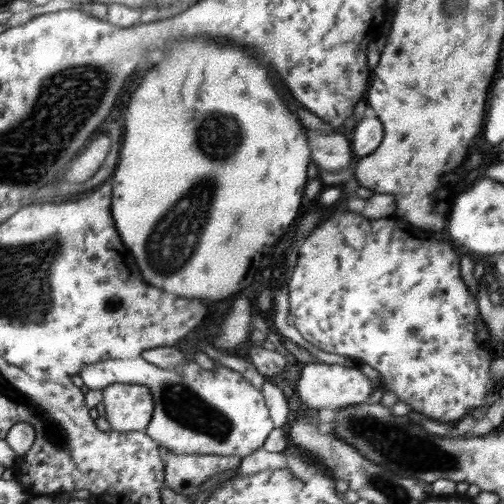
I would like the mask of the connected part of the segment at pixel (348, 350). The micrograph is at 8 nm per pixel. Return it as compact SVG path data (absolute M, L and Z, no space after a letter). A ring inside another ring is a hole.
M345 211L328 217L326 222L322 221L307 237L302 239L302 245L298 250L298 262L288 280L289 312L294 316L294 327L298 330L303 340L316 346L318 350L340 354L340 356L353 358L361 364L368 364L374 370L378 370L380 376L384 378L386 390L395 392L399 402L410 406L412 411L423 414L426 418L433 418L440 422L454 422L457 424L463 417L468 415L469 409L482 407L486 392L498 390L500 380L496 380L491 373L491 362L494 357L488 353L487 346L476 342L476 321L479 318L477 300L472 298L468 292L468 286L464 283L460 275L460 258L454 254L452 246L448 244L446 252L446 242L432 238L430 232L424 230L414 230L408 222L402 222L394 216L384 217L378 220L366 220L366 217Z

